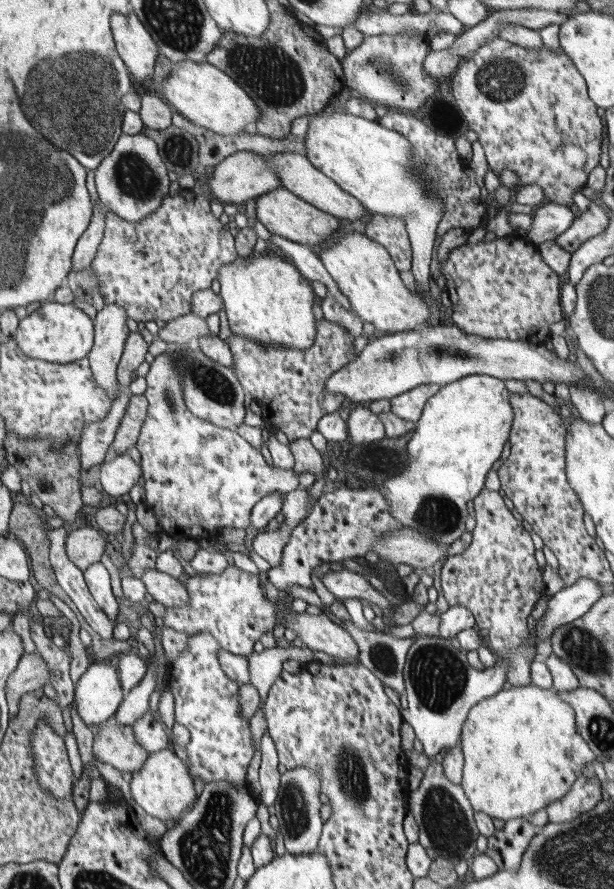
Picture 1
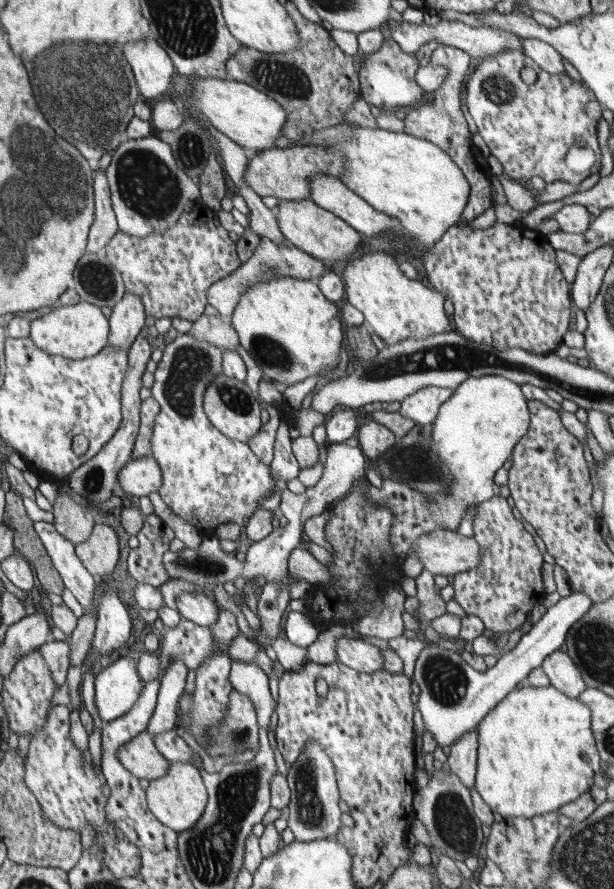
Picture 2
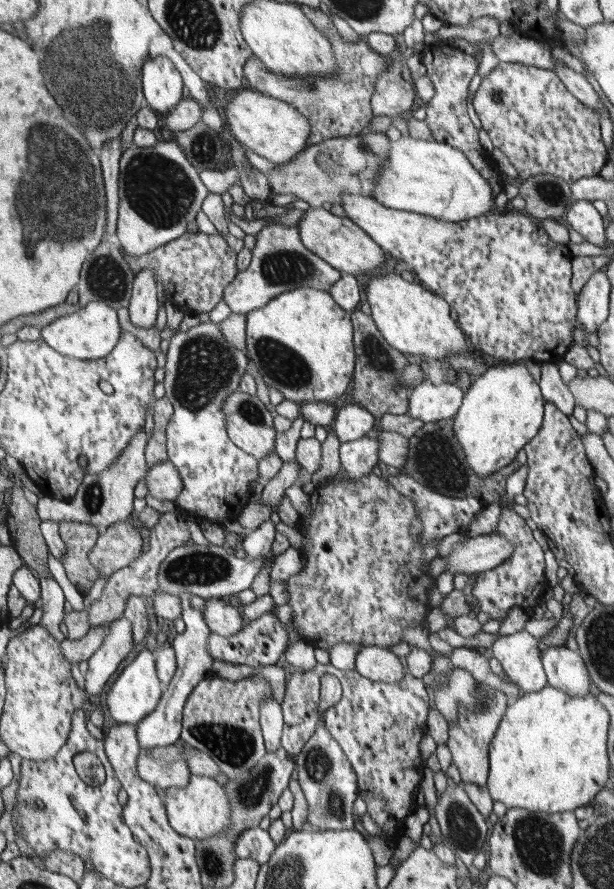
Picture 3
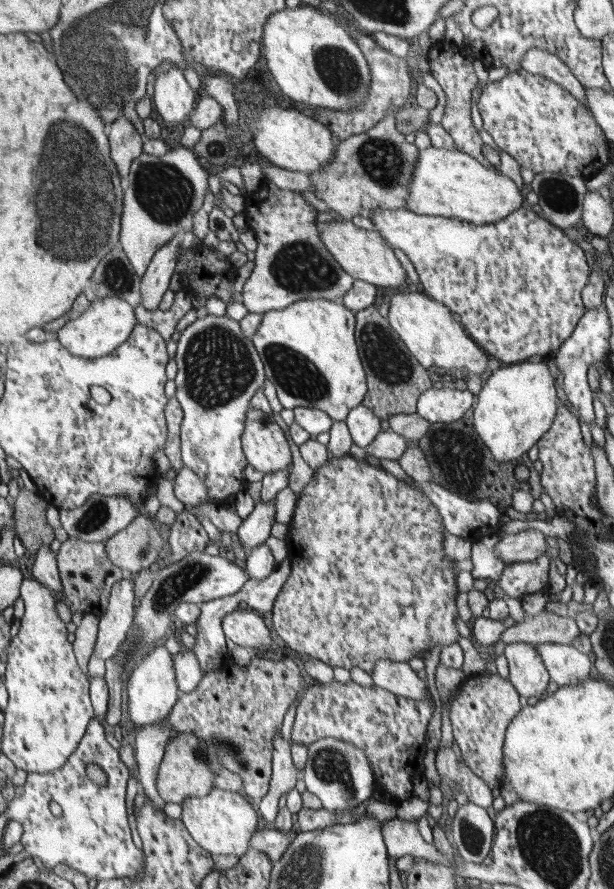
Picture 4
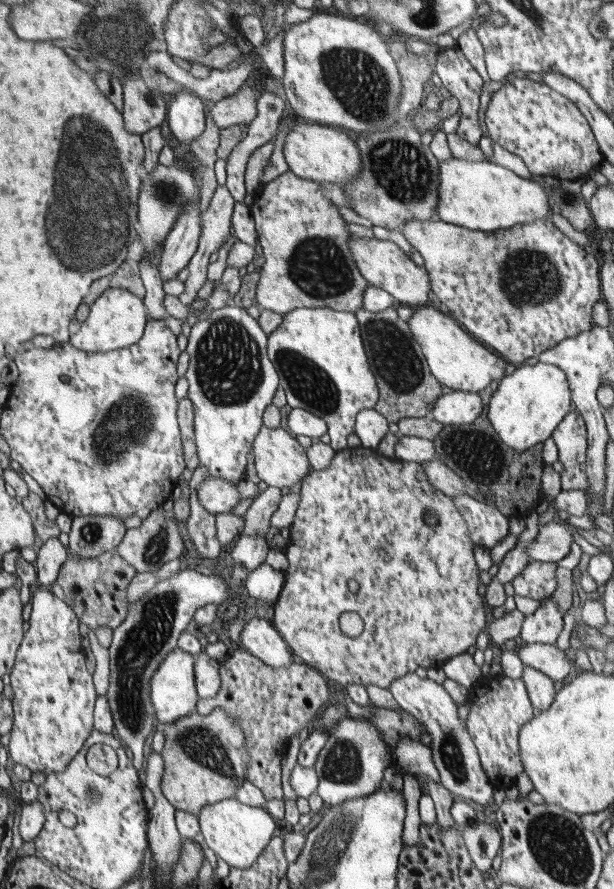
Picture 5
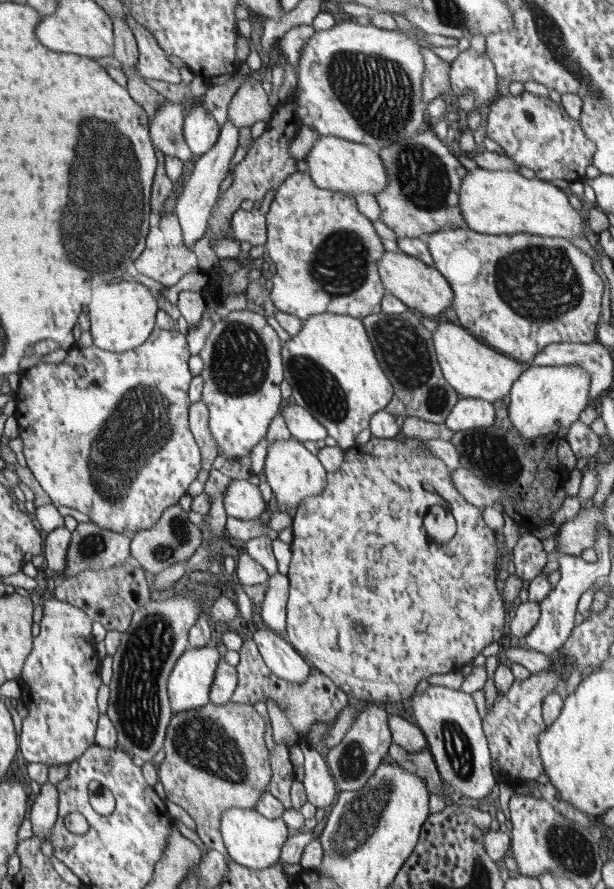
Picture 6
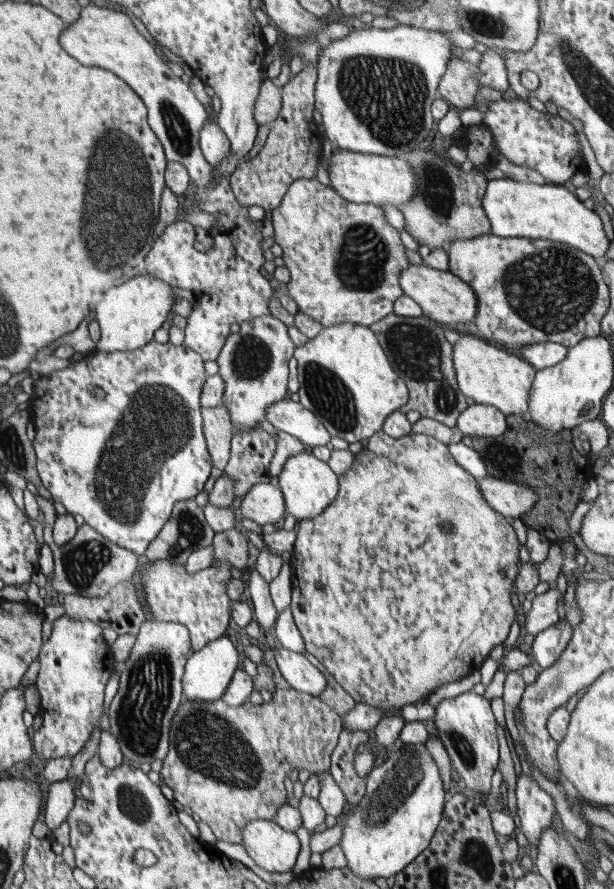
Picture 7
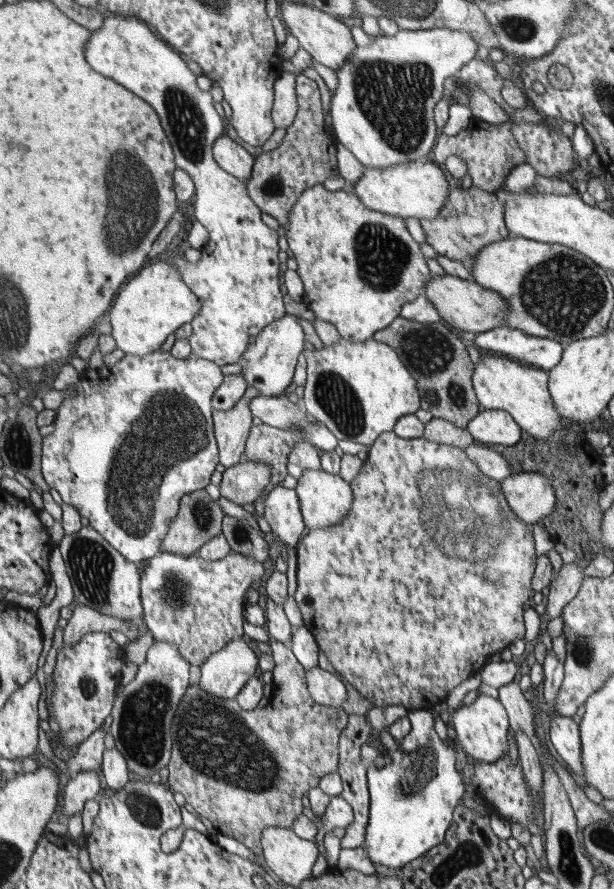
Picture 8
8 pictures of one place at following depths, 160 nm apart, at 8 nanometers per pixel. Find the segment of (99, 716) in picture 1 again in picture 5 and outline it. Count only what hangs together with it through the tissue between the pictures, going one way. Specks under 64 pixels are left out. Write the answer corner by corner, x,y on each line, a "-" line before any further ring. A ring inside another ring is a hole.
176,648
165,658
154,674
150,682
150,702
153,703
158,726
191,715
197,709
200,698
196,694
196,684
194,684
195,657

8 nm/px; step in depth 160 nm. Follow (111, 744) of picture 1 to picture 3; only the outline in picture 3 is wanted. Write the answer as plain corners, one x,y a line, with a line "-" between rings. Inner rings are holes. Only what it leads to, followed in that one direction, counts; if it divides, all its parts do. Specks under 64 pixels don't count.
180,739
168,747
140,749
137,761
138,774
158,788
188,786
193,774
182,750
184,744

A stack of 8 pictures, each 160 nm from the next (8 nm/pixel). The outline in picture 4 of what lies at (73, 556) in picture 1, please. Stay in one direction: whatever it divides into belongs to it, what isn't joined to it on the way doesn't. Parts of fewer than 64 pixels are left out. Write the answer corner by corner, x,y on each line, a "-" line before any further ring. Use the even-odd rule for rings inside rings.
146,514
138,516
132,524
105,542
109,559
124,570
139,573
159,560
164,540
156,524

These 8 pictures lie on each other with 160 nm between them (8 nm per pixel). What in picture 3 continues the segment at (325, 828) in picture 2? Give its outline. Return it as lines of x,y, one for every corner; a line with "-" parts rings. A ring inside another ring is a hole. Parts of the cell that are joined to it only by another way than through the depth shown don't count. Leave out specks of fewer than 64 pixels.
318,726
302,751
295,756
298,782
308,801
307,830
352,830
352,808
358,794
357,776
353,766
346,760
328,729
-
308,822
308,824
307,824

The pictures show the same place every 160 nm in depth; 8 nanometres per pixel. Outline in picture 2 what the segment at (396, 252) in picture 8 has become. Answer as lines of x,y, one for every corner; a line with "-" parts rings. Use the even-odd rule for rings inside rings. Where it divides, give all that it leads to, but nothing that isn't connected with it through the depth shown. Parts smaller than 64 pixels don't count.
262,237
254,255
248,261
244,261
237,272
231,273
226,279
210,286
207,293
209,304
214,306
219,314
227,319
237,308
241,296
257,282
268,282
270,279
276,279
276,277
290,277
318,282
318,279
327,274
330,266
328,263
306,253
293,245
274,244
274,242

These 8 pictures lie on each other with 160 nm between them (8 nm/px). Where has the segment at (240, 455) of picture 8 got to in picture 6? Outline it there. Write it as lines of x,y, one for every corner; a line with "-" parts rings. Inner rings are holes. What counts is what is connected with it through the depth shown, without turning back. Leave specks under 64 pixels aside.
198,401
190,406
190,426
201,447
206,471
211,470
213,462
217,460
220,453
217,447
217,439
213,437
209,427
209,418
209,406
206,406
205,402

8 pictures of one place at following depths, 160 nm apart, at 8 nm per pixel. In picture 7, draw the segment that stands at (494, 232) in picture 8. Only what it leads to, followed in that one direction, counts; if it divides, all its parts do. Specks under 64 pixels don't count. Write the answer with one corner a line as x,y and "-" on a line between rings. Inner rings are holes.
423,146
409,153
408,162
417,174
417,192
410,202
398,207
405,219
404,230
418,244
444,250
453,241
490,235
490,222
482,210
482,196
486,195
489,181
484,173
475,167
465,172
450,159
440,157

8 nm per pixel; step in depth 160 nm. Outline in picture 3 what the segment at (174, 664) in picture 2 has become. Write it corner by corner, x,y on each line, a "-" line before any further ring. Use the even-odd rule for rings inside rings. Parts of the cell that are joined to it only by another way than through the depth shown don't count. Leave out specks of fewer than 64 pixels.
190,592
179,594
182,602
182,620
186,625
184,632
176,635
172,648
175,650
177,658
176,675
164,686
161,702
158,707
146,719
143,719
138,726
137,736
140,740
140,749
154,749
154,747
168,747
180,740
183,709
186,700
192,690
201,682
202,679
210,676
210,668
214,664
214,659
208,652
208,641
210,640
211,628
206,624
204,607
207,599
194,596

